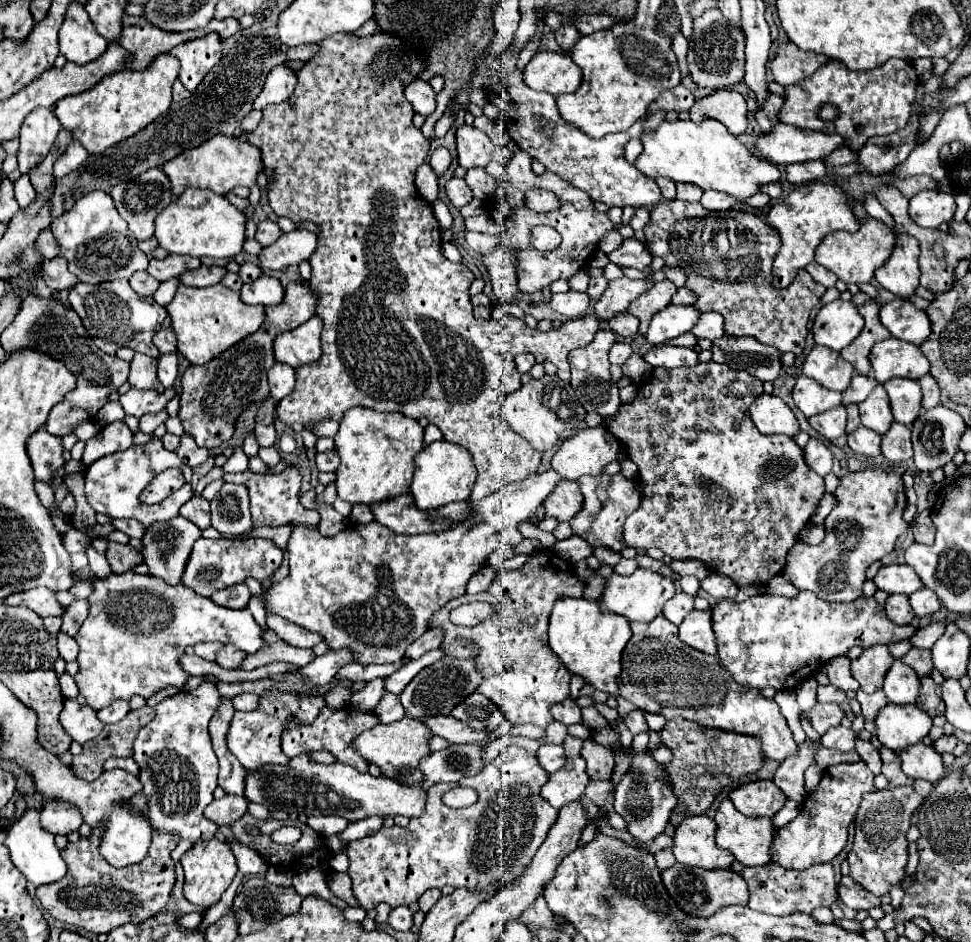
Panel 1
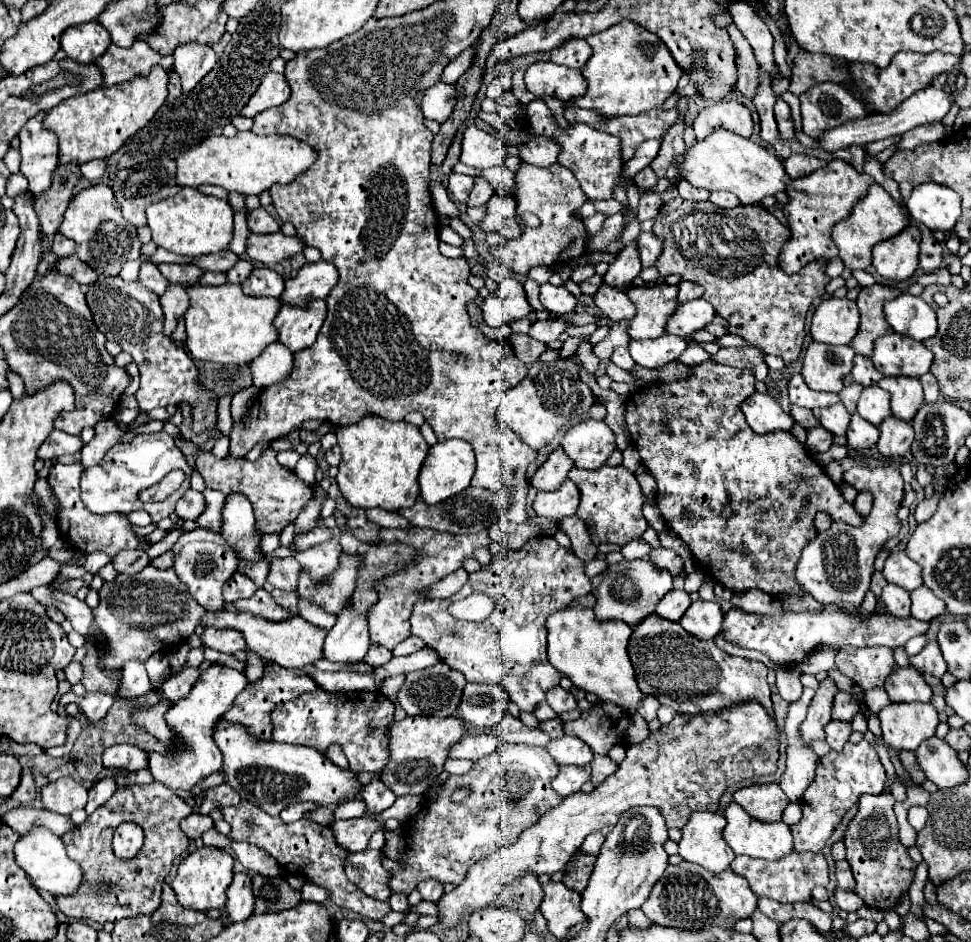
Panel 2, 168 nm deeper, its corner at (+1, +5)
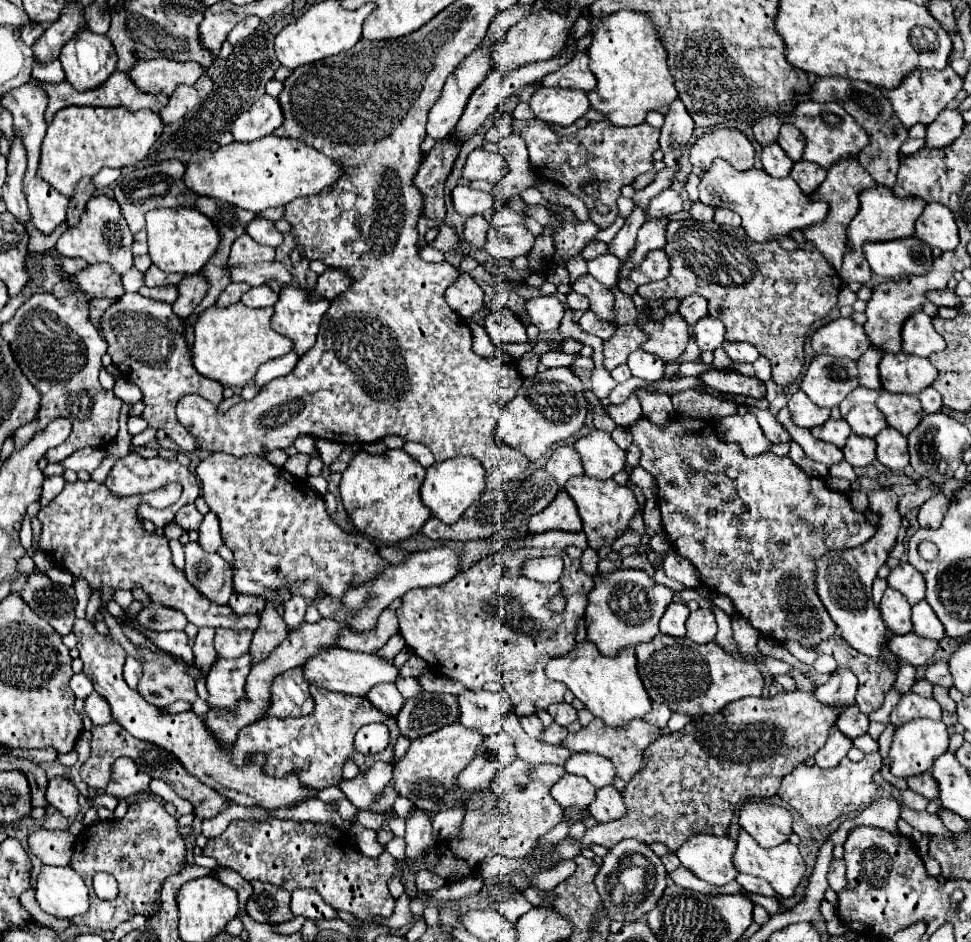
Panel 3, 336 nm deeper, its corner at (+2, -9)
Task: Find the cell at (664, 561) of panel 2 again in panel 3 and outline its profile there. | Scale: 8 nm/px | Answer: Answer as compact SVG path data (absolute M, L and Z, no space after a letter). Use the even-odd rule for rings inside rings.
M669 550L669 552L665 554L663 570L665 570L665 574L667 574L669 578L681 582L681 584L687 586L687 588L695 588L695 586L699 586L699 582L701 582L701 580L699 580L699 572L697 572L697 580L695 580L695 570L697 570L697 568L695 568L689 560L681 558L675 550Z

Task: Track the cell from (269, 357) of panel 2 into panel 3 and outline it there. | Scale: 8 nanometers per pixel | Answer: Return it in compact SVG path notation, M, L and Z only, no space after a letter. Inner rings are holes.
M289 352L285 354L283 358L277 358L277 360L271 360L271 362L265 362L257 374L255 374L255 384L257 386L265 386L267 382L279 378L279 376L287 376L289 372L293 372L295 364L297 364L299 356L295 352Z

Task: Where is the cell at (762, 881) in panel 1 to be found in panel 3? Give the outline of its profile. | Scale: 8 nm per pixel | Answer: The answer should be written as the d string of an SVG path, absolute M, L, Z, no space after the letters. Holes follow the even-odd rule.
M737 874L735 878L745 890L749 892L755 892L755 894L763 894L763 896L775 896L775 890L761 878L755 878L755 876L749 876L749 874Z

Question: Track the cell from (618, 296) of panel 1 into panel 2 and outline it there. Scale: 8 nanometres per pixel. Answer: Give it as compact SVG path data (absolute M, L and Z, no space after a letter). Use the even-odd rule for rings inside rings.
M632 242L610 264L610 268L604 276L604 282L608 282L608 286L616 286L622 292L626 292L632 286L634 278L640 274L640 270L642 270L642 264L640 264L640 258L638 258L636 242Z

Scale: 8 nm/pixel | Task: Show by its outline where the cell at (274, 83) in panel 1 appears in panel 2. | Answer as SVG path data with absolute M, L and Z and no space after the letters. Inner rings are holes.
M268 72L262 84L258 86L258 90L254 92L254 96L250 98L250 102L242 108L242 116L254 118L258 112L272 108L272 106L280 106L288 98L290 98L290 86L286 82L286 76Z

